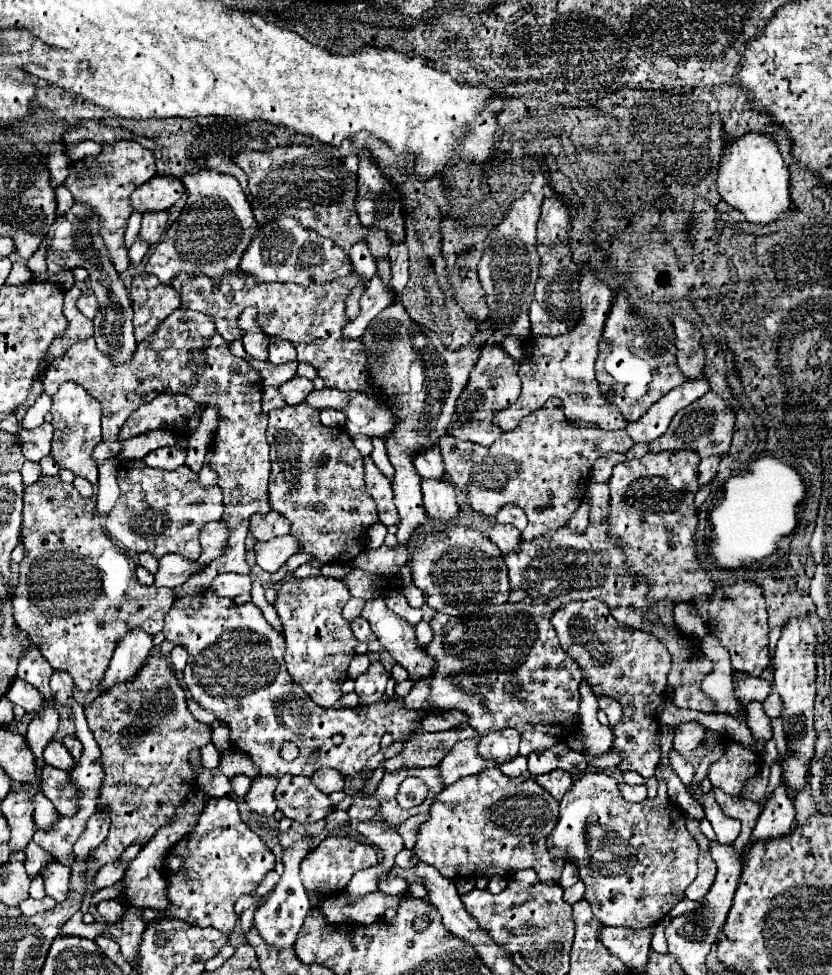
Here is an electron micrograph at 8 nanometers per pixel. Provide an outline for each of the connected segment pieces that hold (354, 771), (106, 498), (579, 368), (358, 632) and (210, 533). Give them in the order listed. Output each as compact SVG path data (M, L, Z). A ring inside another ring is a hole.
M206 590L198 596L184 596L176 598L170 612L164 620L164 636L166 640L174 642L176 646L184 646L188 652L188 662L184 668L184 684L188 686L192 698L204 708L216 714L218 720L226 722L230 728L230 742L234 748L246 752L258 772L262 776L280 778L284 774L298 774L298 776L312 776L314 770L320 766L330 766L342 776L362 776L364 766L370 756L374 756L380 748L380 740L384 734L390 734L394 742L408 738L424 720L426 712L414 712L406 706L402 706L402 698L392 696L390 700L378 700L370 706L356 706L356 708L324 709L316 706L302 688L294 684L290 678L286 664L284 664L284 636L276 632L266 618L262 616L260 608L256 608L252 602L248 604L234 604L232 598L222 598L214 590ZM332 734L344 734L344 742L340 746L332 744ZM302 740L300 754L296 760L286 762L280 756L282 744ZM312 750L320 750L320 760L316 764L308 764L306 758Z
M118 458L106 460L100 464L100 476L98 476L98 494L96 494L96 508L94 516L106 516L110 508L114 508L118 500L118 484L116 484L116 468L118 468Z
M592 272L582 276L580 280L580 318L574 328L562 336L530 336L524 342L524 358L520 362L520 380L522 380L522 394L514 406L508 406L504 412L498 412L494 424L502 430L512 430L520 424L524 416L544 406L544 402L552 396L562 398L566 408L568 422L574 424L590 424L604 430L620 430L626 428L620 410L606 402L598 390L598 382L594 378L594 360L598 352L598 340L604 330L606 314L612 306L614 294L602 282L598 282Z
M356 618L356 620L352 620L350 626L352 626L354 636L356 636L360 642L372 642L372 640L376 640L376 636L374 636L372 630L370 630L370 624L368 624L364 618Z
M210 522L208 526L202 528L200 532L202 552L198 558L198 564L202 564L202 568L206 568L214 558L222 554L226 538L228 538L228 528L224 526L224 522Z

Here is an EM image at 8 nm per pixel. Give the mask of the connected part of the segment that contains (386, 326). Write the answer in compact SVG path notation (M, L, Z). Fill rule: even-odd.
M400 302L386 308L380 316L370 322L362 336L362 344L366 348L368 360L368 376L378 392L370 392L378 404L390 406L392 412L398 412L398 424L394 424L394 436L386 436L386 452L394 466L394 504L400 512L400 524L396 538L402 546L406 546L416 530L428 524L426 510L422 504L420 492L420 476L414 468L414 456L422 452L422 448L430 448L430 444L438 444L438 440L446 434L448 424L452 422L454 404L468 382L468 374L474 368L480 348L484 346L488 334L492 334L490 322L486 320L478 326L480 334L476 334L468 346L458 352L452 352L442 346L438 336L406 314Z

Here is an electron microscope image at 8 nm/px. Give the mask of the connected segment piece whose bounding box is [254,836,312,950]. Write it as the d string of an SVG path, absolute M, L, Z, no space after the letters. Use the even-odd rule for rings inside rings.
M304 836L292 848L284 850L284 874L282 874L278 886L274 888L274 892L268 894L264 898L264 902L260 904L260 908L254 912L254 926L256 926L256 930L266 940L266 944L270 944L270 948L274 948L274 950L284 950L284 948L290 948L294 944L290 940L298 938L298 932L300 932L300 928L302 928L302 924L306 920L306 912L312 910L308 894L306 894L306 890L302 886L302 880L298 876L300 862L308 854L310 840L312 840L312 836Z

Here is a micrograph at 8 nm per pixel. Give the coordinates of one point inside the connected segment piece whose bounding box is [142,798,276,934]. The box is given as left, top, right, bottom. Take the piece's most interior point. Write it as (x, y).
(206, 871)

